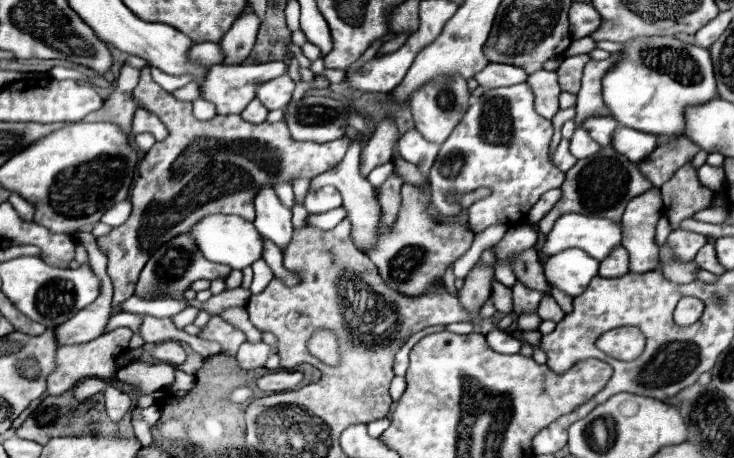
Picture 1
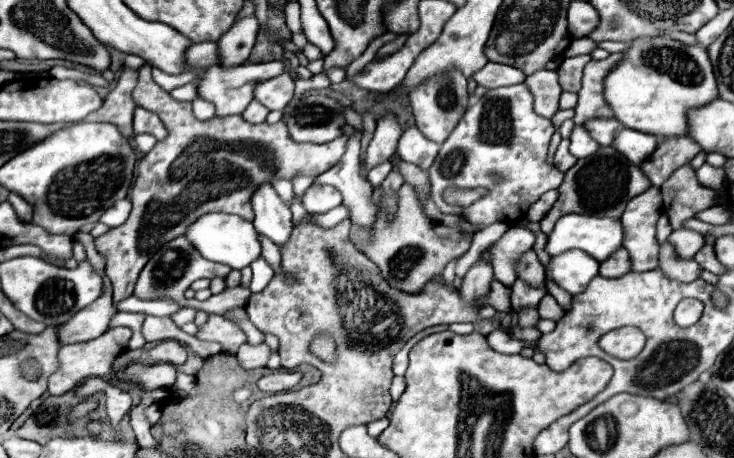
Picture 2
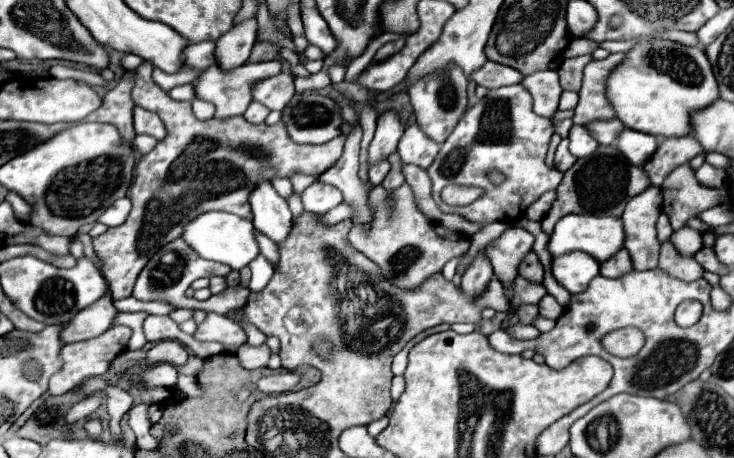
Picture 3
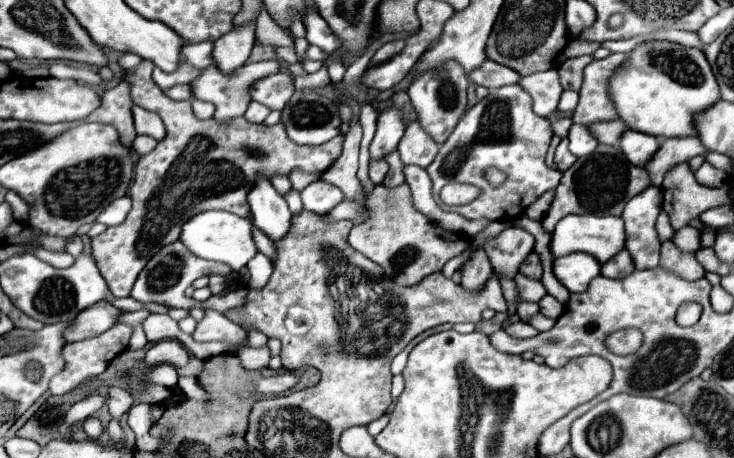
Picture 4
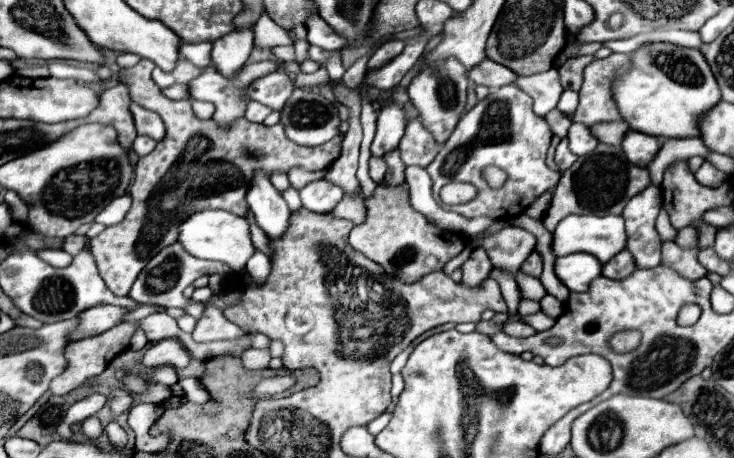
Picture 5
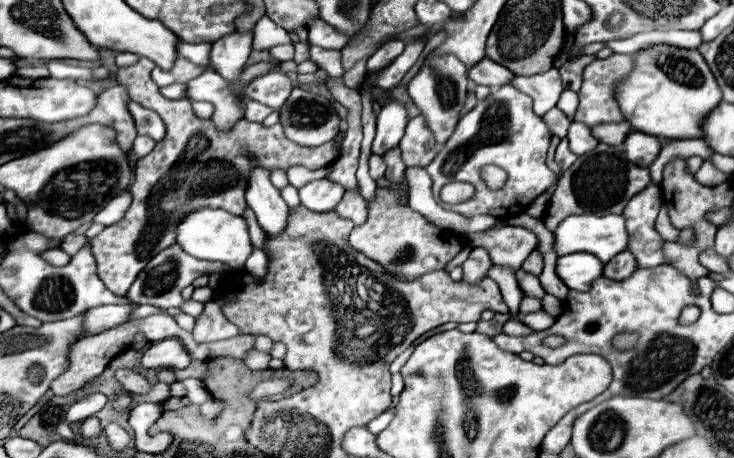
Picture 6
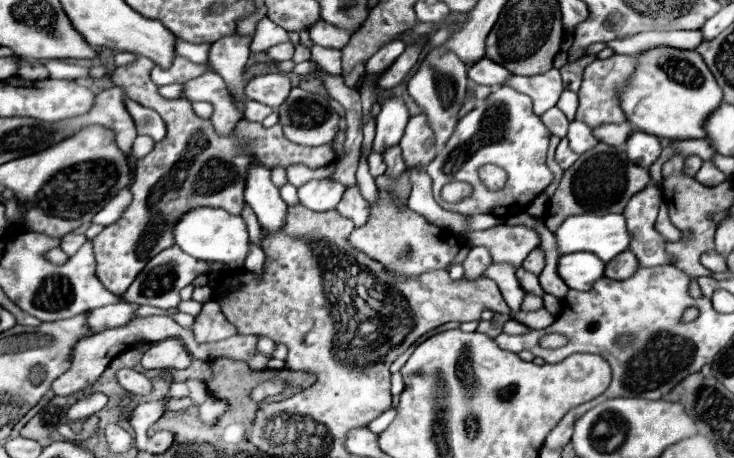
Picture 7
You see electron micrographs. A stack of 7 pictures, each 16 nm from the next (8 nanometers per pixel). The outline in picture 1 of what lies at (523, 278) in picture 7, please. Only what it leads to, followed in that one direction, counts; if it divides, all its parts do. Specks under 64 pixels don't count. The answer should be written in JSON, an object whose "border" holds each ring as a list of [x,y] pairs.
{"border":[[[516,280],[516,284],[512,286],[512,304],[514,304],[514,312],[528,312],[528,310],[536,310],[538,302],[542,300],[544,292],[540,290],[532,290],[528,286],[524,286],[520,280]]]}

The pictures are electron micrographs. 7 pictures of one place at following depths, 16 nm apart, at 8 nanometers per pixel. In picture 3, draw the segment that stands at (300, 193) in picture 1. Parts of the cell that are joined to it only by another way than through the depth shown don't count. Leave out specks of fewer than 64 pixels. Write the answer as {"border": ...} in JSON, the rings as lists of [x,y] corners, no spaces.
{"border":[[[294,172],[294,174],[290,176],[292,188],[294,188],[294,192],[298,192],[298,194],[300,194],[304,188],[308,188],[308,184],[312,184],[316,178],[318,178],[318,176],[310,176],[310,174],[302,174],[302,172]]]}

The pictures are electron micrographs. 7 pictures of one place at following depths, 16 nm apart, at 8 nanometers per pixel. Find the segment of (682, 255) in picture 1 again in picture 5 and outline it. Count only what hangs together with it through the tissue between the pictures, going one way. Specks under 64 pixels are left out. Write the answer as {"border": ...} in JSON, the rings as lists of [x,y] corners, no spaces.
{"border":[[[682,228],[682,230],[678,232],[676,244],[684,246],[684,248],[692,248],[692,246],[696,244],[696,232],[694,232],[694,228]]]}

